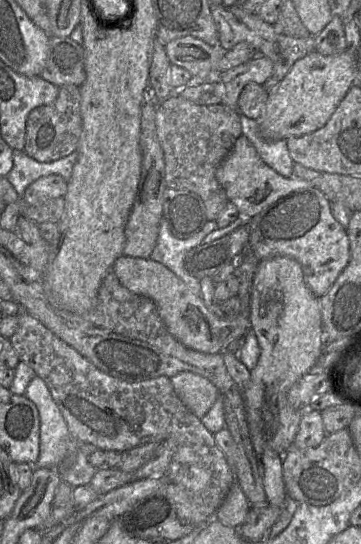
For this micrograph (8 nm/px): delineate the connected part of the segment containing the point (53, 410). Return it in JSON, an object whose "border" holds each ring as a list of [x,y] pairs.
{"border":[[[35,376],[30,383],[28,384],[26,391],[24,393],[24,396],[26,396],[28,399],[30,399],[37,407],[38,413],[39,413],[39,419],[40,419],[40,440],[39,440],[39,458],[35,464],[33,464],[34,467],[45,467],[45,468],[57,468],[59,472],[59,465],[64,459],[67,448],[69,445],[69,432],[67,429],[67,424],[56,405],[55,401],[52,398],[52,395],[49,391],[49,388],[47,387],[46,383],[39,377]]]}

